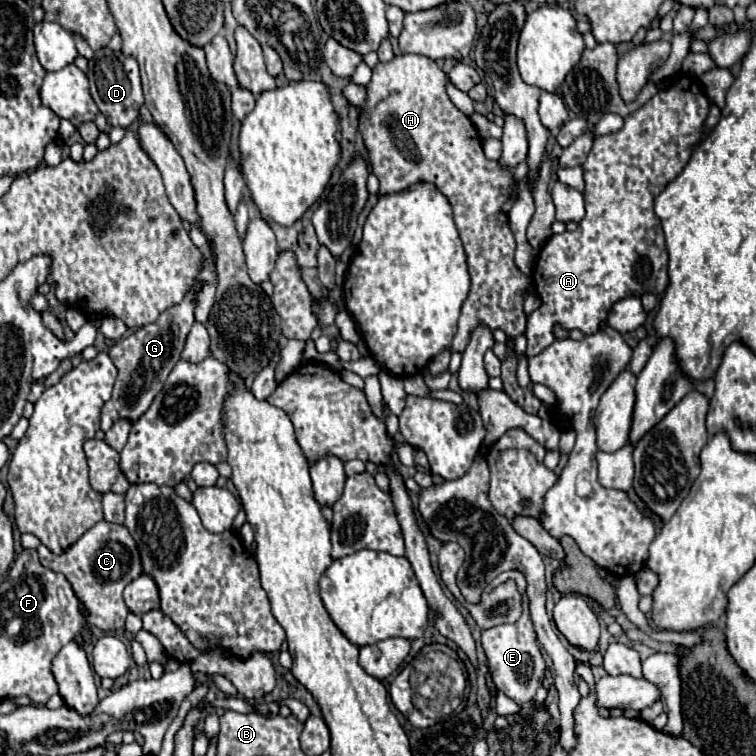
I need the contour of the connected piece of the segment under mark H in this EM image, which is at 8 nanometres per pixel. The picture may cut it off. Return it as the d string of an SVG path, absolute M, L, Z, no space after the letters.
M398 55L388 63L378 63L372 69L372 79L366 85L366 103L362 105L358 129L362 133L364 145L368 149L368 163L372 173L380 181L380 193L398 193L408 189L418 181L434 183L452 203L454 221L464 243L468 273L470 273L470 293L462 305L462 315L458 321L458 333L452 341L452 349L462 353L468 345L470 333L478 323L486 323L492 331L504 329L510 339L518 337L526 329L524 315L524 291L530 285L530 277L526 277L514 265L514 235L508 225L508 215L500 209L502 203L508 201L508 193L512 187L512 173L508 169L500 169L496 161L488 161L482 151L482 141L472 125L472 121L450 101L446 93L448 77L436 65L436 61L422 55Z

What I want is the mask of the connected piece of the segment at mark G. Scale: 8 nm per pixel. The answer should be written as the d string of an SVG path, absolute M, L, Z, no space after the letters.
M188 293L180 305L166 309L156 319L156 323L136 329L134 333L118 339L110 347L108 355L118 369L118 379L114 383L112 399L102 407L102 427L112 427L120 419L136 423L146 413L146 409L150 407L154 397L160 393L166 377L170 375L170 371L178 363L186 335L188 335L192 323L196 321L192 297L194 297L194 293Z

